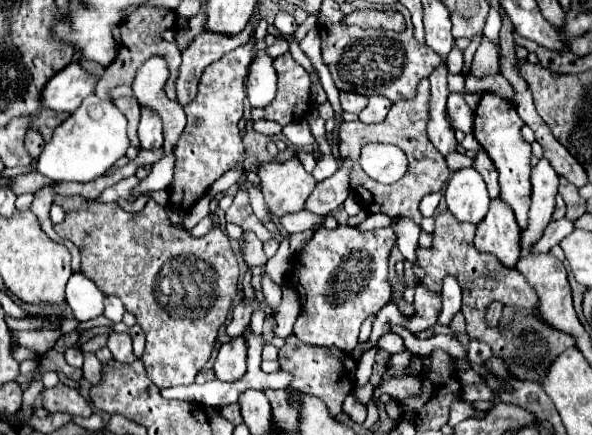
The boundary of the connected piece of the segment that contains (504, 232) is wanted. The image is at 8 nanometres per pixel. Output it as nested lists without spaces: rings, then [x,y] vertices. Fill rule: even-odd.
[[[491,199],[489,213],[477,225],[475,247],[483,253],[493,253],[501,259],[503,265],[515,267],[519,257],[519,231],[521,227],[515,221],[511,207],[497,199]]]

